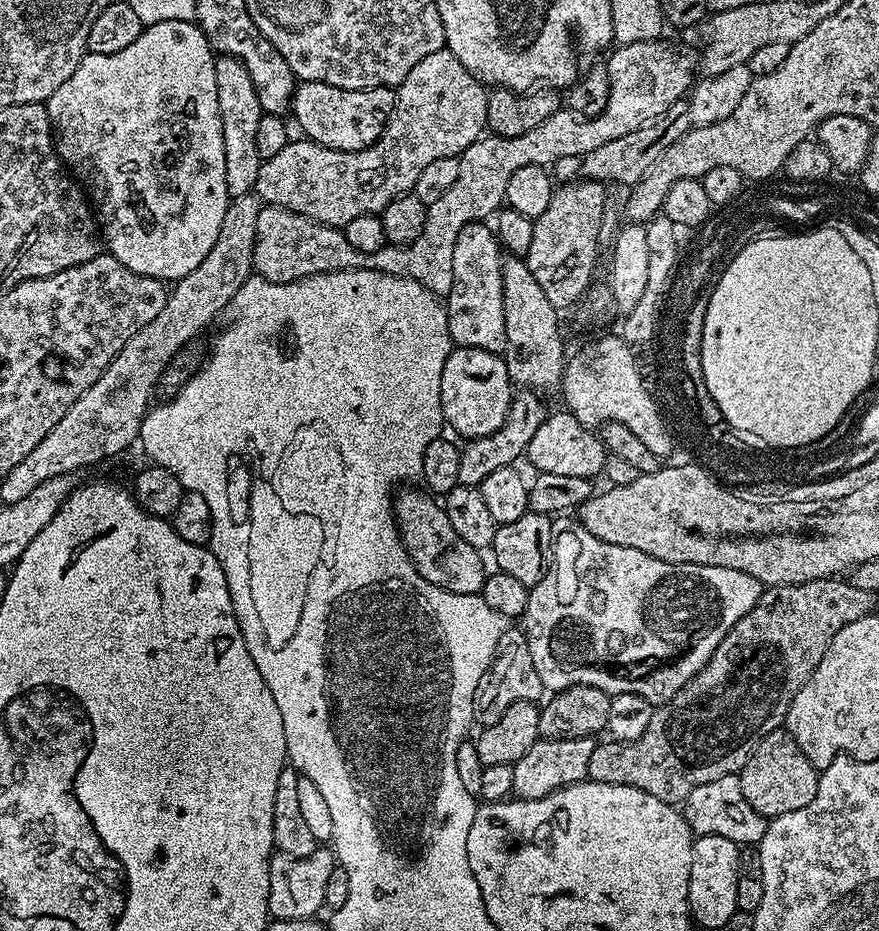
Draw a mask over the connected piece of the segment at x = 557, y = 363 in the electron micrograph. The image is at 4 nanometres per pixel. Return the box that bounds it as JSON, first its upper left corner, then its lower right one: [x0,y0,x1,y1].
[502,255,566,394]

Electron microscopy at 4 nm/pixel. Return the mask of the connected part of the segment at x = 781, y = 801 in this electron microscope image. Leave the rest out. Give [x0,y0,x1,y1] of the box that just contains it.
[738,730,820,818]

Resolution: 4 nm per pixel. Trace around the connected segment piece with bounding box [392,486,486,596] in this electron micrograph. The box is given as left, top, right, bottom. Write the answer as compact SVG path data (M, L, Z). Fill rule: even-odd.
M416 486L400 490L405 492L397 491L392 501L396 526L400 530L400 541L408 551L412 567L418 570L420 576L426 578L426 582L445 588L448 592L459 596L479 594L486 575L484 560L480 557L483 556L481 549L470 546L470 542L465 542L463 538L458 538L458 534L454 534L454 526L450 526L450 518L446 518L443 503L437 502L427 491L412 487Z

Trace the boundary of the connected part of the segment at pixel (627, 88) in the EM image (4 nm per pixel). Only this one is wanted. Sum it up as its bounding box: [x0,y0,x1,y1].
[252,38,694,297]

